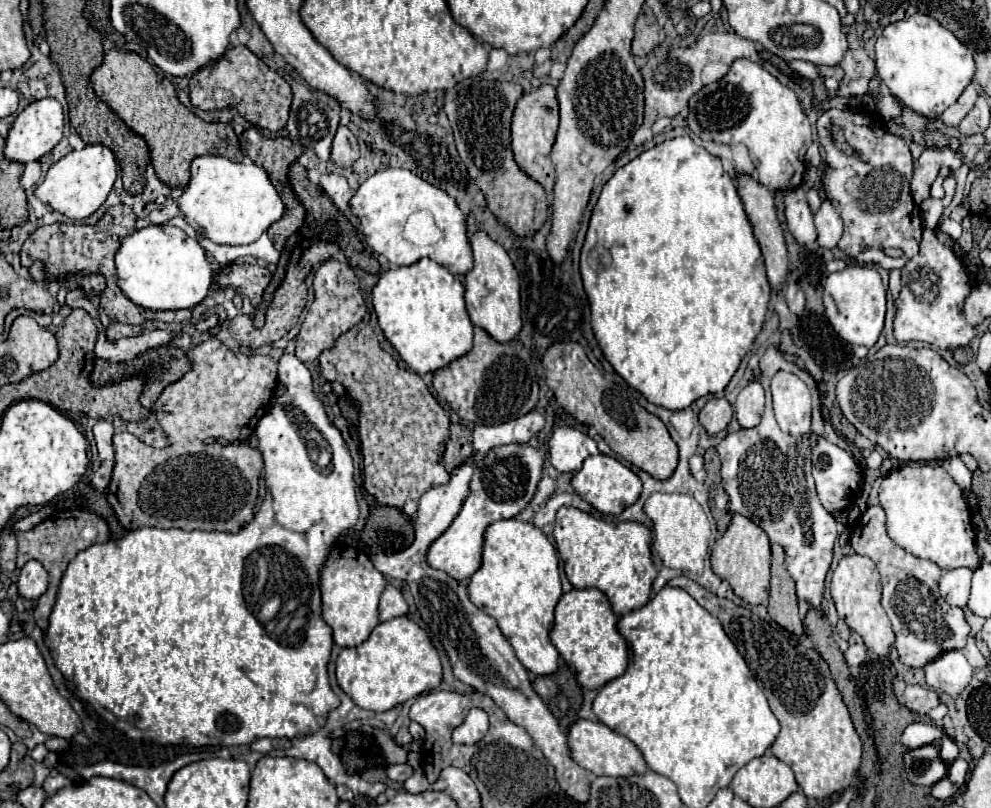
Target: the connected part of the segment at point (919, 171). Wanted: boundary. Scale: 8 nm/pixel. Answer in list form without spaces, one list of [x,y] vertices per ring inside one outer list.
[[[925,149],[917,161],[915,167],[915,175],[911,179],[911,191],[913,191],[913,199],[917,203],[925,201],[929,197],[929,187],[935,181],[939,167],[951,167],[953,171],[959,169],[963,165],[963,161],[959,157],[955,157],[955,153],[951,149]]]

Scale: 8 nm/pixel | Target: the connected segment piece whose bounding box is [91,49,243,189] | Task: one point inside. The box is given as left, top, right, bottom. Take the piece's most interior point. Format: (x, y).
(128, 84)

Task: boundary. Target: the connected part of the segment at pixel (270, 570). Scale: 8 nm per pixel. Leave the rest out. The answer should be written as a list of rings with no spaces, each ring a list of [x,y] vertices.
[[[285,353],[279,359],[279,381],[285,383],[287,391],[283,397],[273,401],[271,411],[259,419],[255,429],[255,435],[259,439],[259,451],[265,461],[267,495],[251,523],[247,523],[237,533],[221,533],[221,531],[207,533],[207,531],[155,529],[155,527],[129,531],[125,537],[117,541],[91,545],[85,551],[79,551],[61,579],[57,603],[49,617],[45,643],[51,649],[53,661],[63,673],[63,677],[75,683],[75,693],[81,699],[85,699],[103,719],[113,723],[119,731],[123,731],[129,739],[149,739],[163,745],[193,745],[193,747],[249,745],[263,737],[301,739],[325,727],[329,711],[337,709],[341,703],[339,697],[333,693],[327,677],[327,663],[333,647],[333,631],[321,617],[319,579],[321,569],[337,537],[343,531],[351,529],[359,519],[359,507],[355,499],[354,464],[343,443],[341,431],[327,421],[323,403],[313,393],[309,369],[295,355]]]

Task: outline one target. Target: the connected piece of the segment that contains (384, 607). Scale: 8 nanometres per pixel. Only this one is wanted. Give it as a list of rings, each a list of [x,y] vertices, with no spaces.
[[[387,583],[387,587],[381,593],[381,601],[379,601],[379,619],[387,621],[387,619],[393,619],[405,613],[407,613],[407,601],[403,599],[397,587]]]

